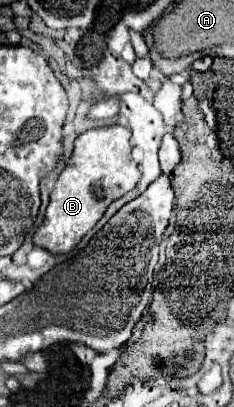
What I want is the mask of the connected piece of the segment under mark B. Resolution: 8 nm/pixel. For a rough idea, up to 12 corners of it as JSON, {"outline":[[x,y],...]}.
{"outline":[[127,126],[87,130],[33,236],[73,250],[137,186]]}

